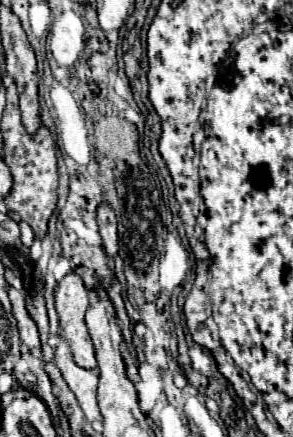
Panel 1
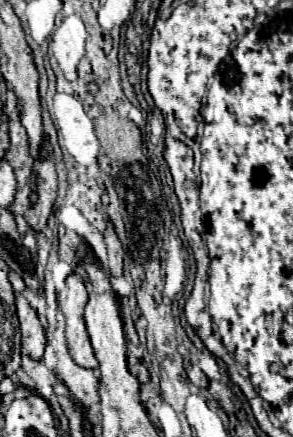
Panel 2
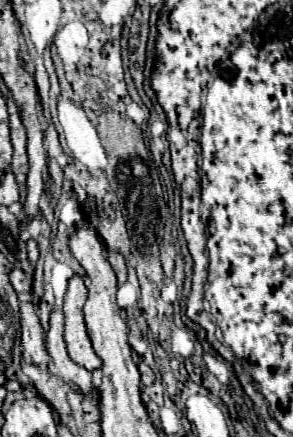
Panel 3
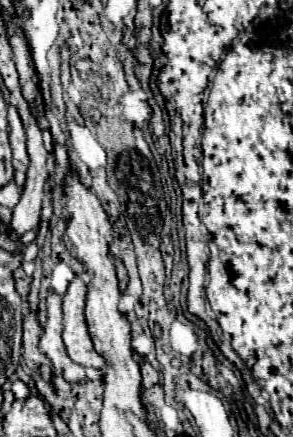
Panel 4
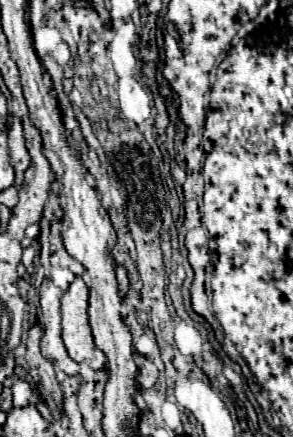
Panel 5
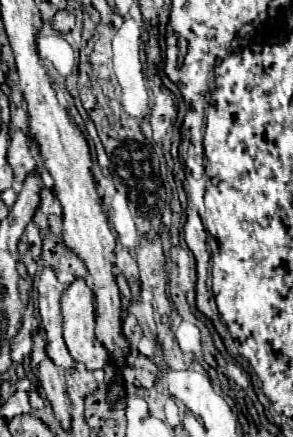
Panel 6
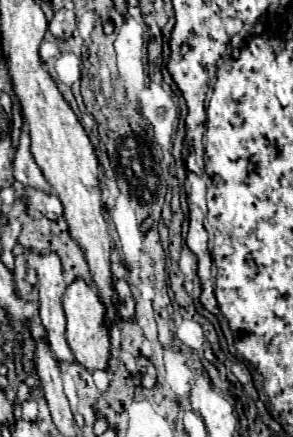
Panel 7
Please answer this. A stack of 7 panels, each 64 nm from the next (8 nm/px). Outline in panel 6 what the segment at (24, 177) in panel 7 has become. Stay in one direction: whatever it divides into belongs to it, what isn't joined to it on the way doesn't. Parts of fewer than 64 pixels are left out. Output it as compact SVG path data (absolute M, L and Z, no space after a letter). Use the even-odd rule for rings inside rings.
M16 130L14 136L10 138L10 148L8 148L8 162L14 170L16 182L24 182L30 172L38 170L36 160L30 154L30 142L28 136L22 130Z

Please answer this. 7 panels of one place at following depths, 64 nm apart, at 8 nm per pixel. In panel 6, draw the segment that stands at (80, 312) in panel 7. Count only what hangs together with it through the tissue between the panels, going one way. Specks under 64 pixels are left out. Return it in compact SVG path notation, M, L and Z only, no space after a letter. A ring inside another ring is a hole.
M74 280L62 296L62 316L64 316L64 340L76 362L82 362L88 370L100 370L108 362L108 350L94 334L96 310L94 310L94 292L86 286L84 280Z

